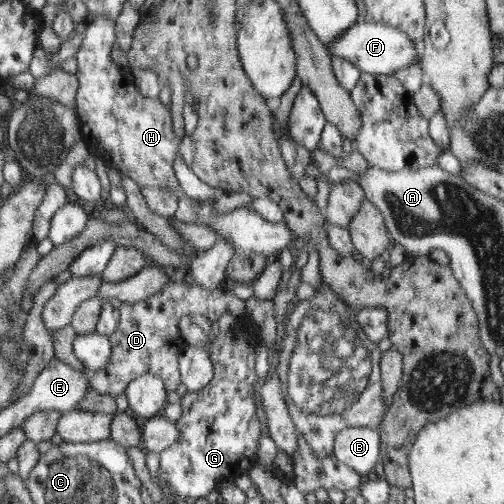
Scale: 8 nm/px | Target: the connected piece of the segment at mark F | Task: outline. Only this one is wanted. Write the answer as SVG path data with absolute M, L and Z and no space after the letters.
M358 22L350 26L342 36L328 45L327 51L331 56L346 58L360 70L361 73L394 74L398 69L414 67L419 58L420 43L408 38L403 31L374 22Z

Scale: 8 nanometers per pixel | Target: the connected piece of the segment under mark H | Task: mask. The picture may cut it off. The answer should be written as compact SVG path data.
M96 17L88 19L86 25L86 34L76 53L79 88L75 103L83 140L91 152L104 158L140 187L172 188L180 192L180 184L174 175L180 138L174 133L169 109L158 98L146 98L132 84L126 84L124 72L112 62L115 22Z

